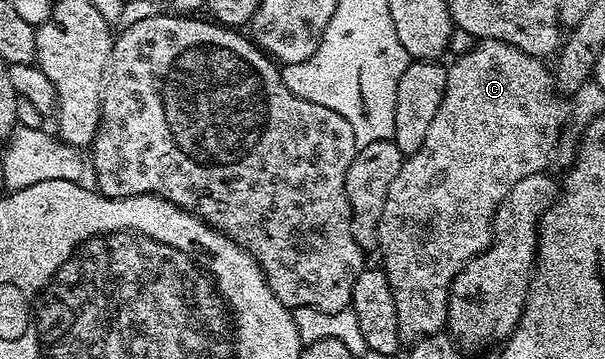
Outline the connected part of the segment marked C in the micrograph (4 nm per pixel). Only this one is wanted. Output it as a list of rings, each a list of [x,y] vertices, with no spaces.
[[[479,40],[469,50],[469,54],[454,57],[447,68],[447,85],[445,94],[441,98],[441,107],[437,109],[437,115],[425,134],[425,143],[417,154],[404,159],[401,170],[397,170],[397,178],[389,182],[389,194],[385,194],[385,210],[381,210],[381,222],[379,223],[379,247],[378,255],[383,255],[381,267],[389,278],[389,286],[393,290],[393,302],[397,306],[397,326],[399,338],[403,342],[414,342],[422,336],[434,336],[442,333],[447,327],[447,307],[449,306],[449,294],[451,293],[451,281],[456,274],[463,269],[464,264],[473,256],[480,256],[493,239],[493,221],[495,211],[501,206],[501,202],[529,174],[537,174],[544,171],[552,163],[555,148],[561,140],[564,129],[568,125],[568,101],[560,93],[555,91],[555,81],[549,68],[538,56],[530,56],[522,52],[517,46],[500,40]]]

